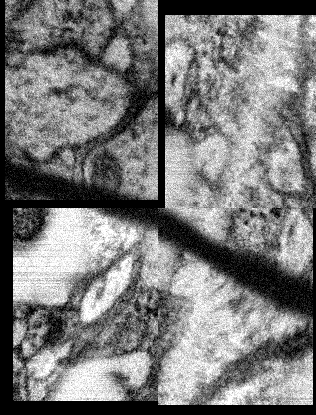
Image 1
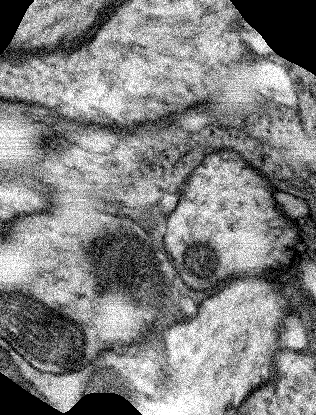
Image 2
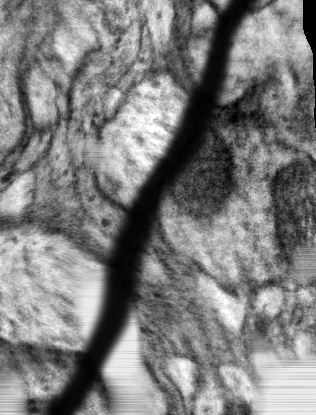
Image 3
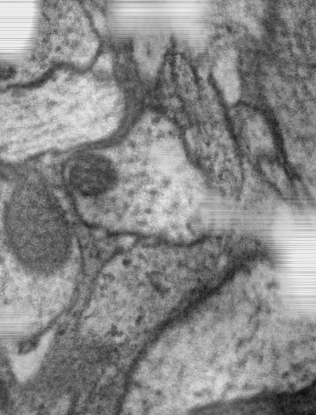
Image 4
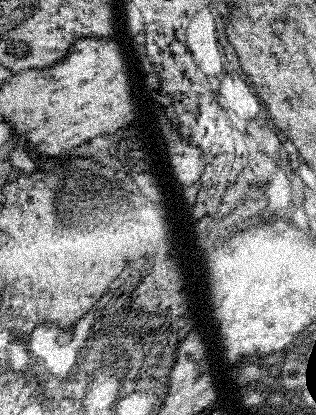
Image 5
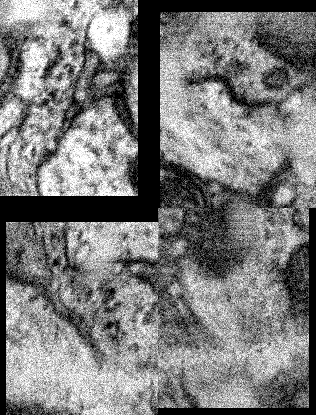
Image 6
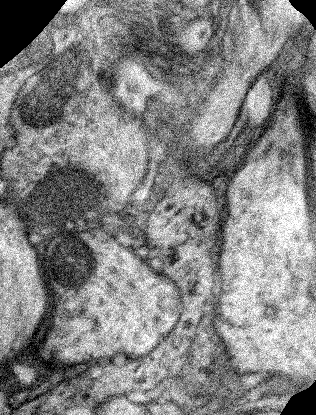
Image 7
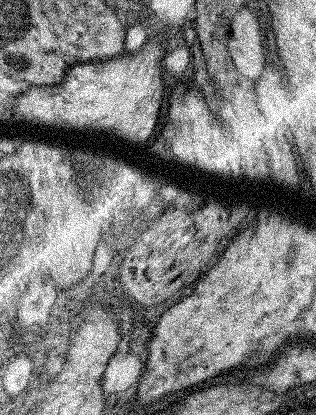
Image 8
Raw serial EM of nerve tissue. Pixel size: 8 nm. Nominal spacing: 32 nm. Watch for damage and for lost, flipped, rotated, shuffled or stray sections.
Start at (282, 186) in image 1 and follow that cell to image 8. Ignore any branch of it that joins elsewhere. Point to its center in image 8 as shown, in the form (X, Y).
(270, 100)

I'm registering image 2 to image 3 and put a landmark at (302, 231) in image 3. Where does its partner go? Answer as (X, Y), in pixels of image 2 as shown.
(26, 322)

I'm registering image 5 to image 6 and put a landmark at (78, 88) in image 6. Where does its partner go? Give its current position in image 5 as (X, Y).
(153, 73)

